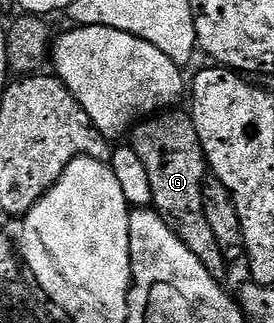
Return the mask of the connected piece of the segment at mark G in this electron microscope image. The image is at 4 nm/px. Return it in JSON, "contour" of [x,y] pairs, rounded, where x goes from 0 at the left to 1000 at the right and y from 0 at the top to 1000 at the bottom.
{"contour":[[[599,341],[507,375],[471,412],[471,455],[529,511],[544,539],[544,588],[558,588],[558,653],[602,684],[690,762],[719,811],[763,836],[781,867],[825,870],[836,811],[807,786],[807,762],[748,675],[741,570],[763,554],[755,480],[741,474],[734,427],[719,427],[719,390],[697,375],[693,344]]]}

